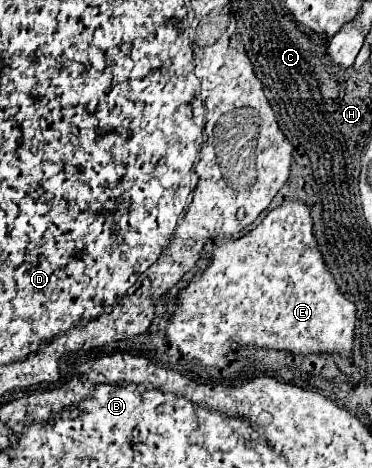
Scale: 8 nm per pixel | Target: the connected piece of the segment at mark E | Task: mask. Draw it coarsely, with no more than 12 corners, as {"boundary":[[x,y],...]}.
{"boundary":[[305,203],[213,245],[167,337],[223,367],[243,345],[351,357]]}

